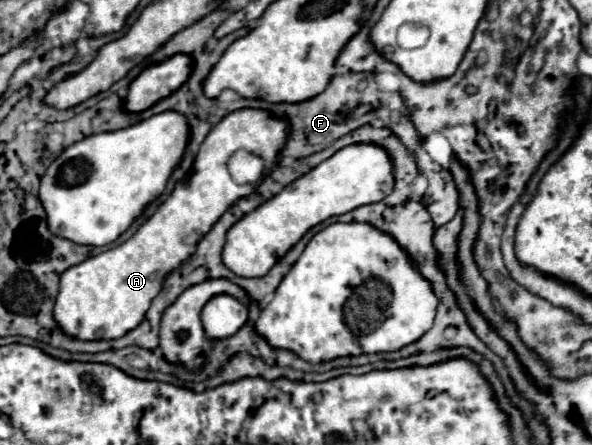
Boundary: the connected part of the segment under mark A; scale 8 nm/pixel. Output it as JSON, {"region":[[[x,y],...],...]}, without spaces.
{"region":[[[240,109],[226,115],[202,141],[194,165],[186,179],[176,183],[170,197],[148,217],[132,239],[108,249],[96,257],[70,267],[60,275],[60,291],[52,309],[52,317],[66,335],[82,341],[118,339],[132,331],[146,315],[150,301],[160,293],[162,283],[184,259],[196,251],[198,239],[204,237],[220,215],[250,193],[250,185],[238,185],[228,173],[228,159],[238,149],[264,159],[266,169],[276,167],[276,155],[288,137],[288,123],[260,109]]]}

